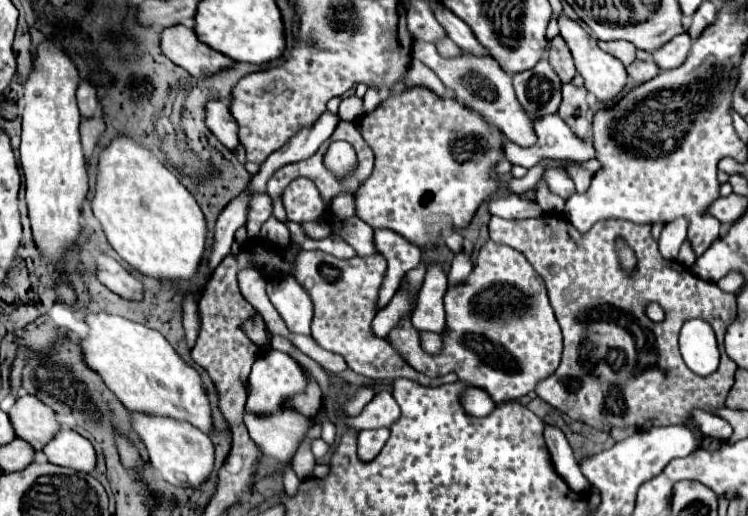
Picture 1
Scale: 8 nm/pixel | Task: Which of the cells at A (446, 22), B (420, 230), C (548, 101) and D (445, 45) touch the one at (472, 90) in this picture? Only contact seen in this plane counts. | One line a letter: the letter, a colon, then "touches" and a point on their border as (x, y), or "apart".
A: touches (474, 53)
B: touches (479, 115)
C: touches (519, 104)
D: touches (446, 57)

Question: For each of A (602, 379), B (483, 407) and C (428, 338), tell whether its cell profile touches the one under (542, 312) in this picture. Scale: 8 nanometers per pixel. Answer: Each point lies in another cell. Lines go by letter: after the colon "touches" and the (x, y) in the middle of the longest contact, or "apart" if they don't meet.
A: touches (548, 298)
B: touches (485, 393)
C: touches (425, 349)

